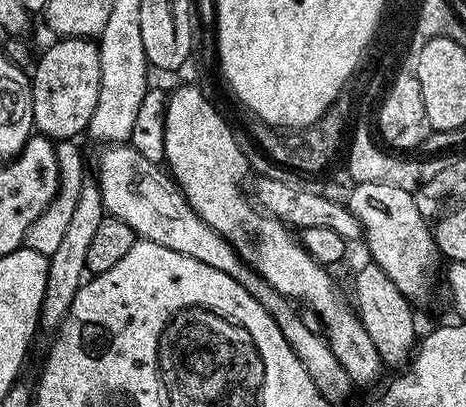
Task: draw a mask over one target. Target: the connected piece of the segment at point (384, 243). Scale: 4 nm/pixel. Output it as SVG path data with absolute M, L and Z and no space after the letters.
M357 183L352 191L349 202L350 210L360 219L362 224L362 236L364 246L370 252L369 260L400 287L400 291L411 303L426 301L434 293L434 272L438 269L440 254L434 235L431 222L422 218L422 209L418 206L419 198L415 194L404 191L400 187L388 187L388 183Z

